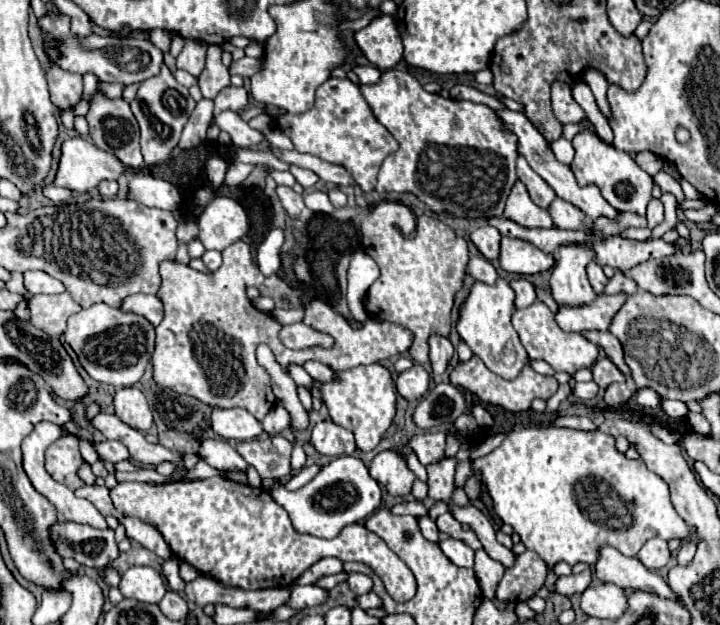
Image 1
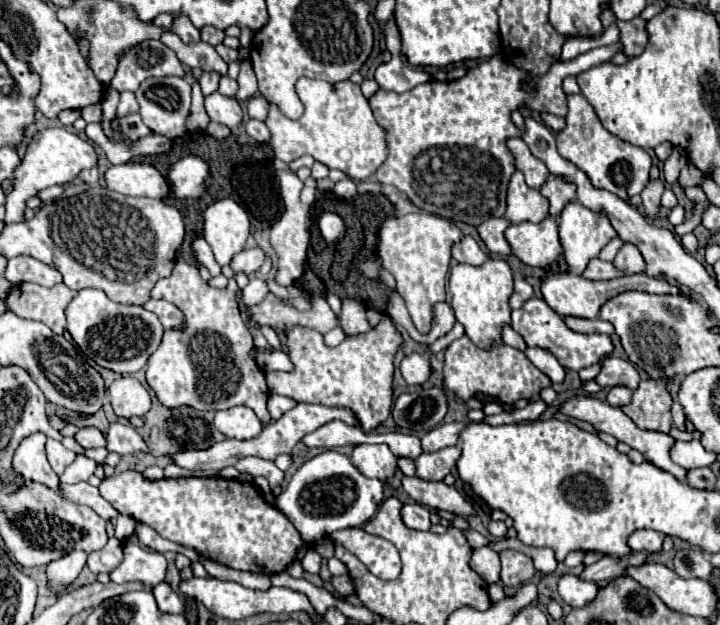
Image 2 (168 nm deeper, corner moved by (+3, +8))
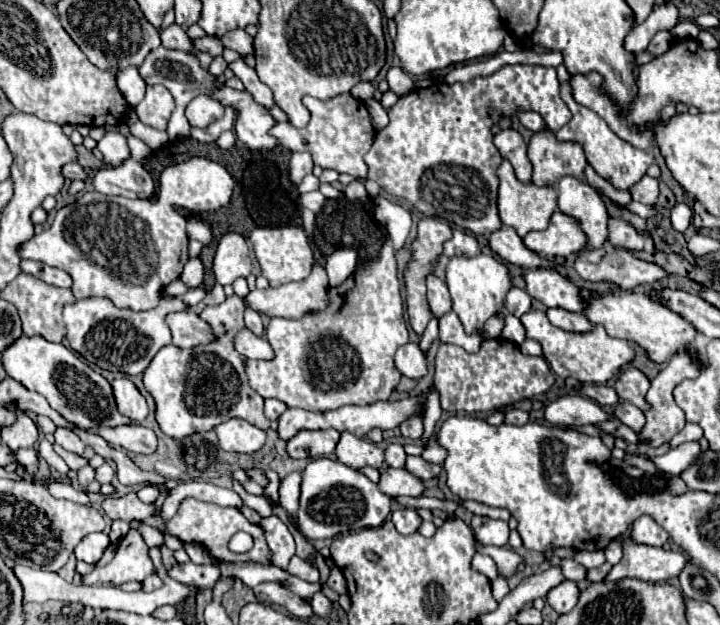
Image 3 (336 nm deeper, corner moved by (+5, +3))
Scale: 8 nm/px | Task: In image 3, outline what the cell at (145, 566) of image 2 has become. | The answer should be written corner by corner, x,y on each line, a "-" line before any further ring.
129,530
129,534
119,542
115,558
107,566
97,567
82,576
83,585
125,584
131,580
145,580
155,574
155,566
149,558
149,546
145,544
139,530

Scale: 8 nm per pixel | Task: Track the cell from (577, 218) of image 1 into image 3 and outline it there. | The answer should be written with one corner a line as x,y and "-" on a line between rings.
543,128
533,134
527,144
529,160
533,164
533,182
555,186
563,176
585,176
585,154
577,142
561,142
555,132

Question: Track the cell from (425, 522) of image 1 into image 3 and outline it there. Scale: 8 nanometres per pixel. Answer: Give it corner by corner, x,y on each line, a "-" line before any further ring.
411,508
395,510
391,514
391,520
393,520
393,524
395,524
399,534
413,534
419,528
419,524
421,524
419,514
415,510
411,510

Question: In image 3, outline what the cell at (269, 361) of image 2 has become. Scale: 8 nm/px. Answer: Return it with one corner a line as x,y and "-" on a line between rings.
243,328
235,336
235,350
243,354
245,358
255,358
255,360
271,360
273,350
267,342
265,336
255,336
251,330

